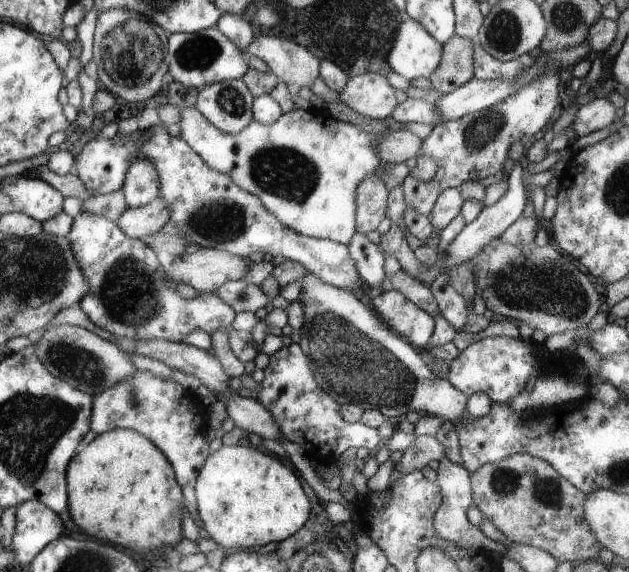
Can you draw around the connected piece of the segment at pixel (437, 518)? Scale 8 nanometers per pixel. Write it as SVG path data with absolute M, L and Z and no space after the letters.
M446 456L439 460L436 484L441 490L443 501L439 509L435 512L433 527L441 539L451 542L461 549L479 549L486 552L493 551L498 555L505 555L508 544L494 541L483 534L479 527L475 527L467 519L467 510L474 504L472 483L470 474L459 464L453 464Z

